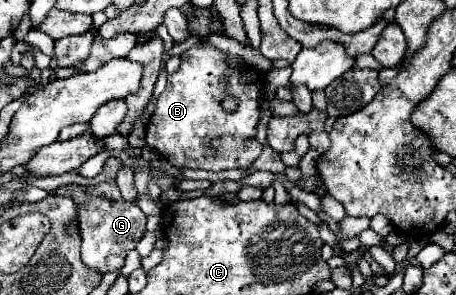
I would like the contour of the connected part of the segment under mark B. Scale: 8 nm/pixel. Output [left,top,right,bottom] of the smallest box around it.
[147,43,263,171]

